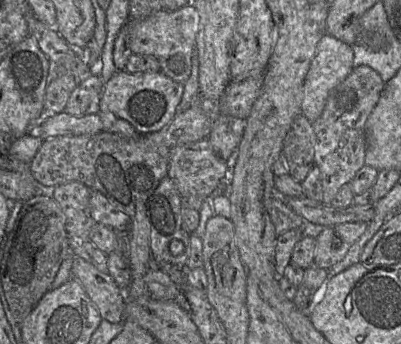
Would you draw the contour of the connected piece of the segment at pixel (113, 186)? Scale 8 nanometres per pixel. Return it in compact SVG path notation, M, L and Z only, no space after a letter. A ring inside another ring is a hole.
M197 99L189 109L177 113L161 130L139 133L137 137L123 137L102 129L93 135L66 135L44 139L30 162L30 171L43 189L50 192L60 184L80 182L100 192L114 207L129 217L130 225L126 233L131 280L125 293L128 301L149 296L144 275L153 264L146 201L159 182L167 176L170 151L176 146L207 138L211 125L211 119Z

